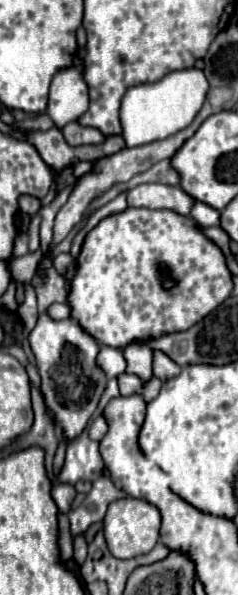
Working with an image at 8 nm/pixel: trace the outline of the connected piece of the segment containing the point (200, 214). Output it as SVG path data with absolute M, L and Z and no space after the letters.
M197 202L191 210L191 218L201 224L201 226L219 226L221 222L221 212L203 204L203 202Z

